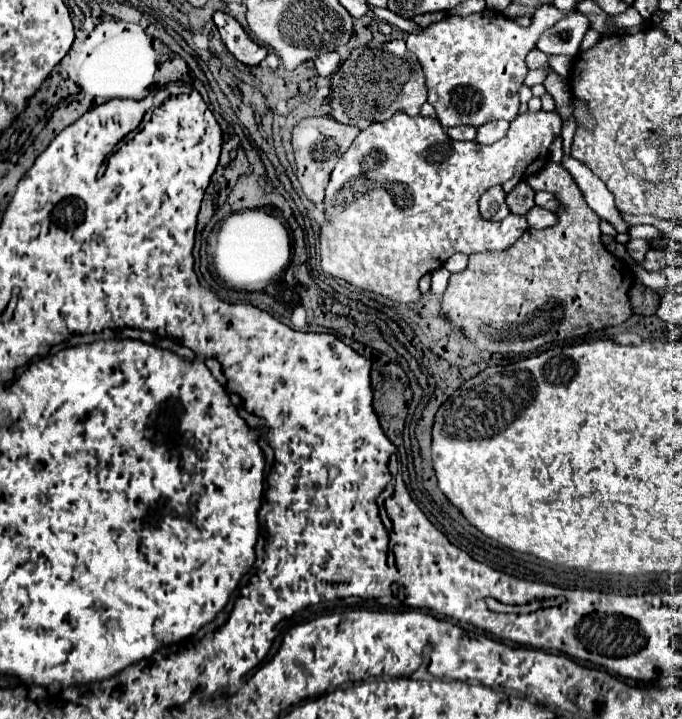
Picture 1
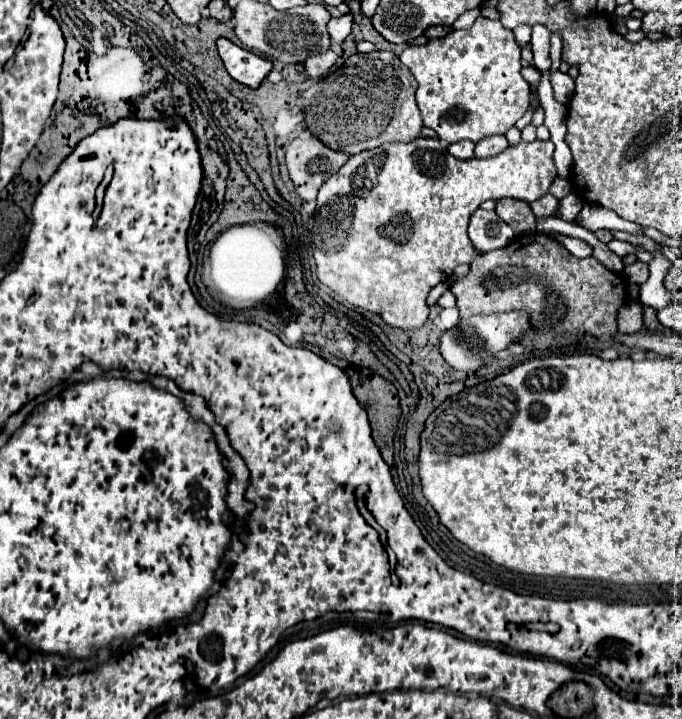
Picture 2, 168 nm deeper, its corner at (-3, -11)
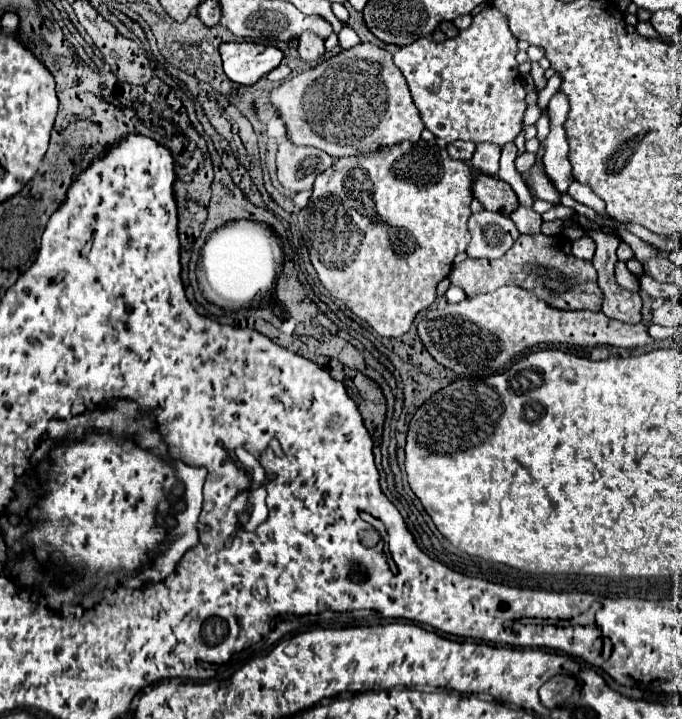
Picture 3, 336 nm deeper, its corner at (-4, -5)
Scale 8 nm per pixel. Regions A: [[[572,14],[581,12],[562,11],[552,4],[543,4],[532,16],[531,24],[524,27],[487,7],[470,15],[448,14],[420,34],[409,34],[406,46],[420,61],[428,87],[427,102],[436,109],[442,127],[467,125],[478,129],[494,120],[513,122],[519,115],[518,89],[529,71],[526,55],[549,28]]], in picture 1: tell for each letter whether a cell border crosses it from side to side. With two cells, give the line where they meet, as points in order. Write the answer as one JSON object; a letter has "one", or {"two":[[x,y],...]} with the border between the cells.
{"A":"one"}

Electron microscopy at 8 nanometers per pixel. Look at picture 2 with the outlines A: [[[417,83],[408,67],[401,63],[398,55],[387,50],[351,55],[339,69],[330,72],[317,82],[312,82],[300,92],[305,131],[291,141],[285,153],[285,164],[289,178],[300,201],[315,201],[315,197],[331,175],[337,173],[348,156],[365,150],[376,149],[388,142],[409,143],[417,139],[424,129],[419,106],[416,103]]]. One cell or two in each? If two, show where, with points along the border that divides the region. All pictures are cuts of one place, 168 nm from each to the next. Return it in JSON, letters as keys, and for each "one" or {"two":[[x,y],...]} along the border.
{"A":{"two":[[305,130],[330,149],[348,155]]}}

